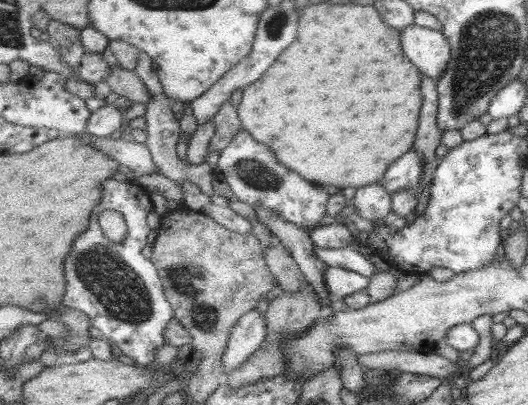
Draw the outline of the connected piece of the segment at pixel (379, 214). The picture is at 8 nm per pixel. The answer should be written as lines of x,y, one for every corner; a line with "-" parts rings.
369,184
355,189
351,204
361,217
372,222
385,219
387,213
392,211
391,196
385,193
382,184

